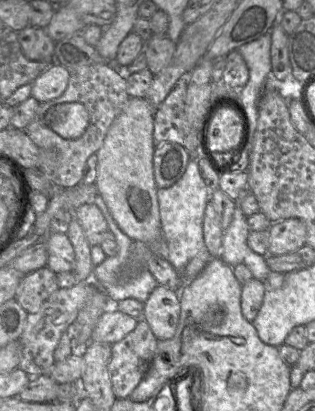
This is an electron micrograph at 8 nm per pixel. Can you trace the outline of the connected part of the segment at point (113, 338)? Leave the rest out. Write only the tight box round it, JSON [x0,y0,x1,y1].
[91,307,138,344]

